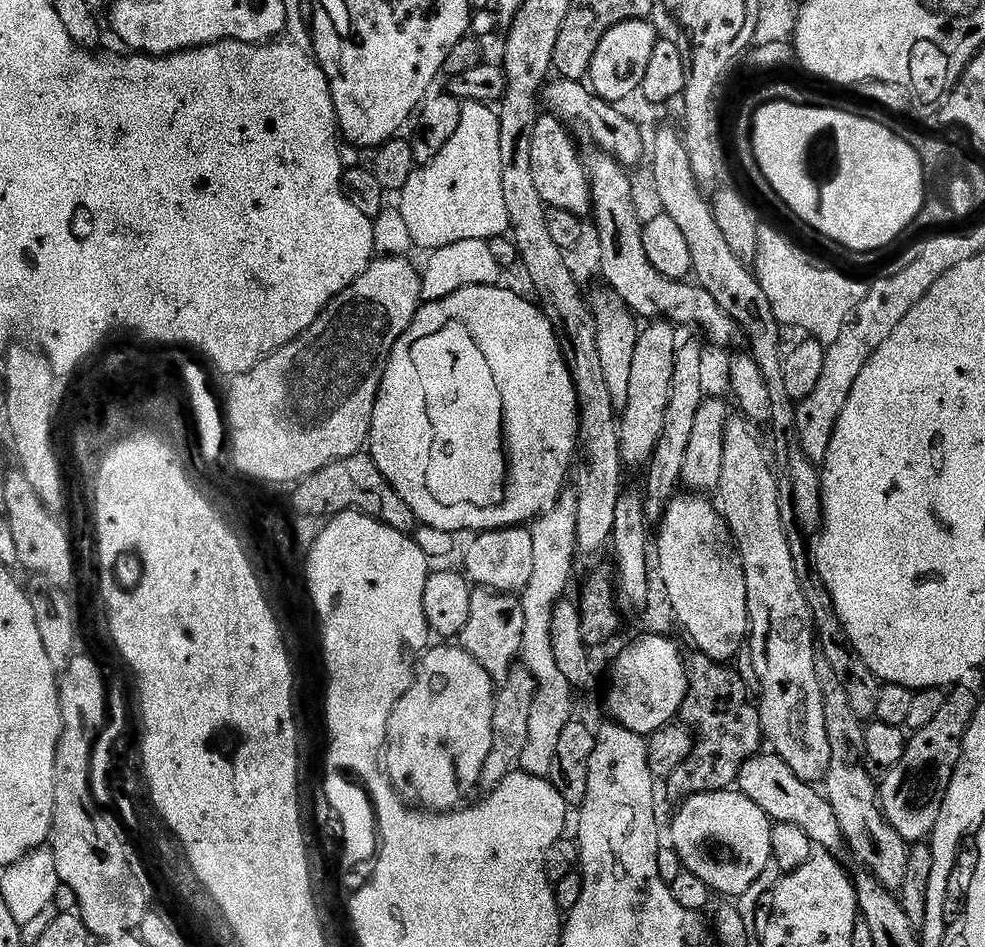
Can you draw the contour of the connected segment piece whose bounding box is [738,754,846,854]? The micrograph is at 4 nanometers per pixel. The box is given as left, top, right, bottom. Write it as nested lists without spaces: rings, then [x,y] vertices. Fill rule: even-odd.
[[[757,754],[742,766],[738,781],[739,791],[753,800],[768,815],[769,820],[776,824],[796,824],[808,835],[813,845],[821,844],[824,847],[821,849],[828,854],[839,853],[839,848],[843,849],[846,841],[838,826],[832,803],[821,793],[819,796],[813,785],[799,780],[782,757],[775,754],[764,755]]]

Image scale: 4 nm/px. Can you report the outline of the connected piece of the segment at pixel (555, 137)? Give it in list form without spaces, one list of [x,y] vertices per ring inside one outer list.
[[[551,114],[536,117],[534,138],[530,138],[530,166],[534,170],[534,186],[548,208],[568,211],[574,216],[587,217],[592,210],[592,187],[584,172],[581,153],[572,145],[569,129]]]

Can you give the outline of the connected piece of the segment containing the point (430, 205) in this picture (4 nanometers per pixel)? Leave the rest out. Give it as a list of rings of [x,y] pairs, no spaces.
[[[465,103],[460,109],[460,121],[458,122],[458,130],[454,130],[454,134],[450,138],[450,142],[446,142],[446,146],[442,146],[442,150],[429,163],[417,167],[410,174],[410,178],[406,182],[406,186],[398,193],[398,207],[402,214],[402,219],[406,222],[407,228],[410,230],[410,238],[413,245],[417,249],[428,248],[427,250],[435,250],[442,246],[450,246],[454,242],[462,242],[463,240],[487,240],[490,241],[495,236],[503,236],[509,231],[508,227],[508,211],[506,210],[506,197],[502,195],[502,142],[500,141],[500,117],[489,105]]]

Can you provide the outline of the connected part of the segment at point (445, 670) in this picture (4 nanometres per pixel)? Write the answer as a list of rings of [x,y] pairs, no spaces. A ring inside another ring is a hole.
[[[431,648],[423,653],[420,665],[415,665],[412,685],[392,711],[392,720],[388,723],[386,772],[405,801],[424,810],[450,812],[459,809],[460,799],[479,785],[483,767],[490,758],[497,689],[491,674],[464,648]]]

